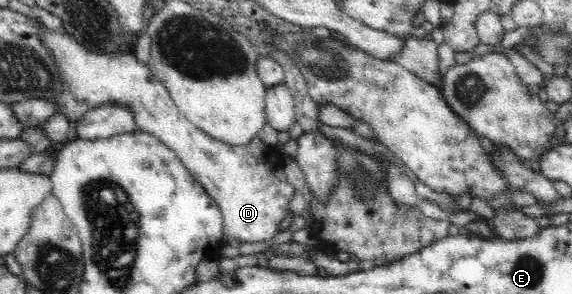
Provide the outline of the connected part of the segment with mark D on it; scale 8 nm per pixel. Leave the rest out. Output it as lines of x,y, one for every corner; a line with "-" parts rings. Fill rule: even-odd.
44,26
45,32
39,37
47,51
56,62
58,71
65,79
65,90
59,93
54,102
56,111
63,113
71,121
82,117
92,107
102,103
121,103
127,105
135,115
138,131
151,133
178,156
183,166
202,184
206,193
217,201
223,217
223,235
226,239
234,238
239,243
263,242
272,239
278,226
288,215
290,200
294,188
284,174
284,155
280,155
275,146
266,145
256,136
248,145
230,146
222,141
212,139
208,134
190,123
175,104
168,88
150,71
150,68
140,62
130,51
123,50
110,55
90,51
78,44
64,30
52,31

